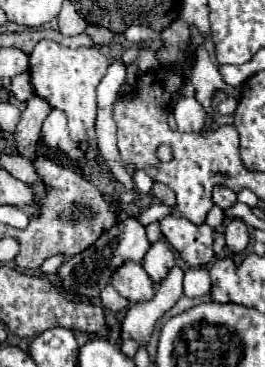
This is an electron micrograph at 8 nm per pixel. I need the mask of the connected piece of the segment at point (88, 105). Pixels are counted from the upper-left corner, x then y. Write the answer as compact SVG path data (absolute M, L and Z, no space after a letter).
M40 40L30 54L30 74L36 94L50 102L50 106L60 108L68 116L70 136L74 142L84 144L96 142L94 118L96 118L96 86L106 74L108 58L98 48L78 48L70 50L54 40Z

